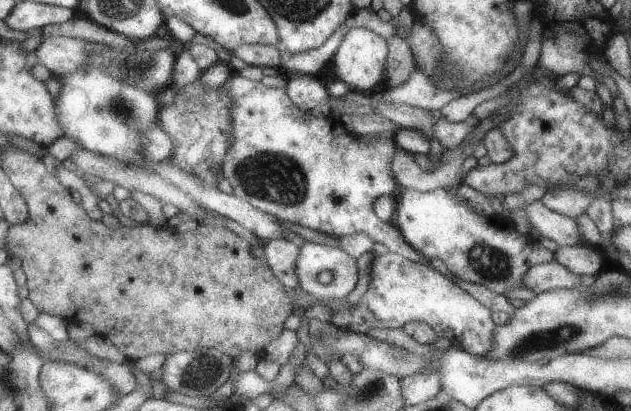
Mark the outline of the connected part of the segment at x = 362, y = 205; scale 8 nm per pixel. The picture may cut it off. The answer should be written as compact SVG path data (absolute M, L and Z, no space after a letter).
M236 72L223 83L223 87L233 99L231 143L223 159L223 177L231 183L237 198L281 221L289 221L336 238L365 233L392 253L414 263L430 265L430 260L413 249L397 227L383 222L374 211L375 199L383 195L393 196L397 189L398 184L391 170L391 161L398 148L393 138L381 137L383 133L356 135L347 131L341 121L334 117L311 117L290 101L286 88L269 88L262 82L245 79Z

